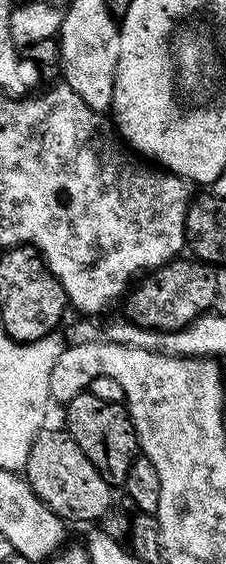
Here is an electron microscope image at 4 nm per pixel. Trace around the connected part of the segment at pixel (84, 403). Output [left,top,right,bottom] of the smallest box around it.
[65,391,137,486]

